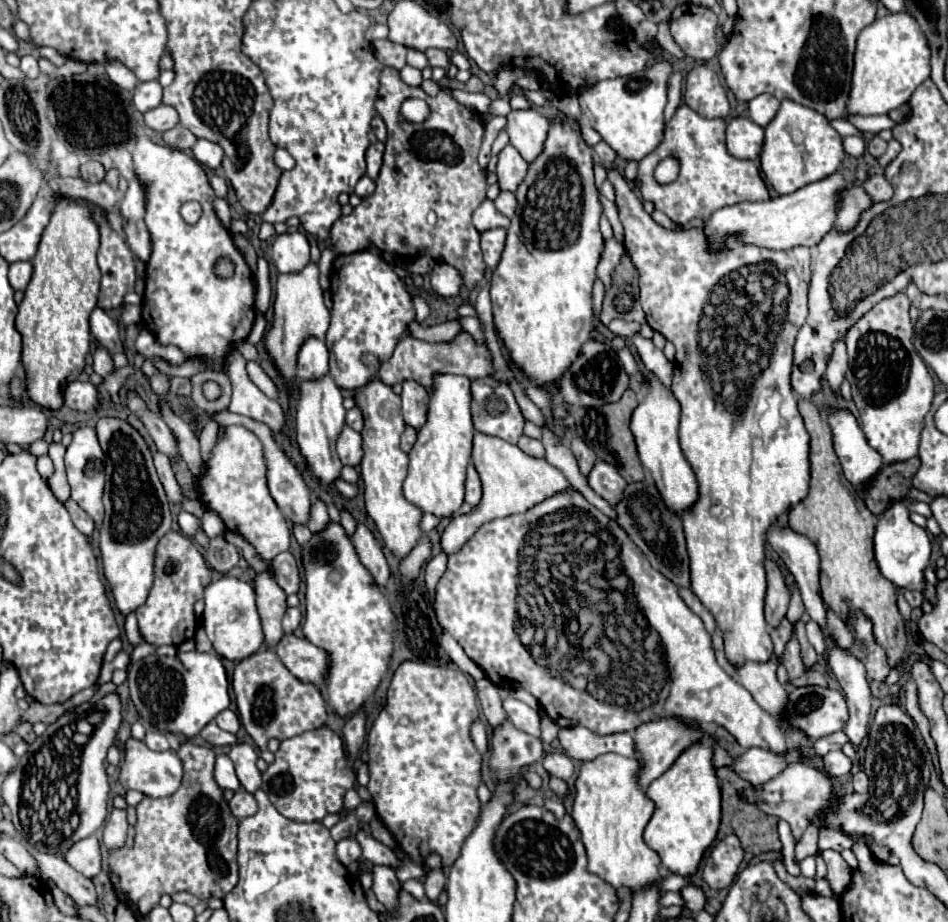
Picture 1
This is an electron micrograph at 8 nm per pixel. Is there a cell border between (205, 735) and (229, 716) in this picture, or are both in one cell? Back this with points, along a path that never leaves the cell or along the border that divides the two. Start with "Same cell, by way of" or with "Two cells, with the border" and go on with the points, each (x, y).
Two cells, with the border (214, 720), (219, 725), (219, 728), (222, 728), (227, 732), (231, 732), (231, 734), (236, 734)

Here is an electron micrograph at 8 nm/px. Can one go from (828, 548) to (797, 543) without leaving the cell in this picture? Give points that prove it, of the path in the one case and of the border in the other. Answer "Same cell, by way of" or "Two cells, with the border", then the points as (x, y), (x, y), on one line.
Two cells, with the border (789, 526), (795, 532), (807, 536), (817, 547), (820, 558), (819, 582), (824, 603)

